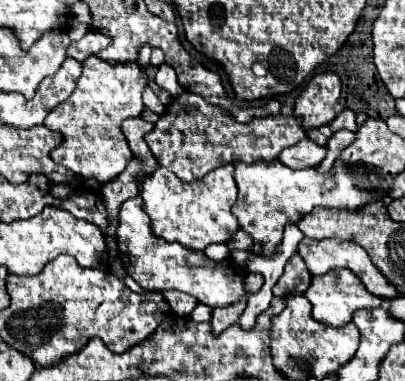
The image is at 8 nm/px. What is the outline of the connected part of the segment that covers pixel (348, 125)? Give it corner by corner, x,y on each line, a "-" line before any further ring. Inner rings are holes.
343,110
331,124
329,124
331,132
337,132
337,130
351,130
355,132
357,130
357,122
355,122
355,114
351,110

